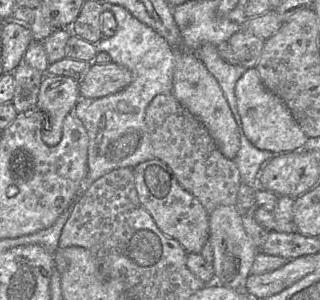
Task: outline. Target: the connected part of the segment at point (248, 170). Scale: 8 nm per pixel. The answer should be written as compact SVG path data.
M239 113L234 114L238 122L240 148L233 161L238 167L241 181L251 187L258 187L258 178L264 164L277 154L256 148L244 134Z

